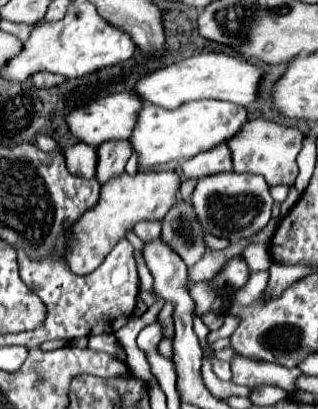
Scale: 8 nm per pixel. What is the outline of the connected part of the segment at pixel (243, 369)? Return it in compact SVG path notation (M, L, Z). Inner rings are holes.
M243 356L235 357L231 362L234 383L251 388L260 385L278 385L284 391L294 391L294 379L302 375L298 367L282 367L276 363L254 361Z

